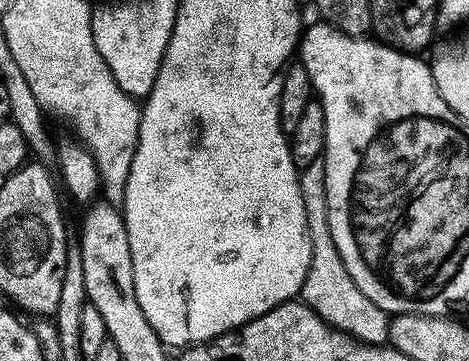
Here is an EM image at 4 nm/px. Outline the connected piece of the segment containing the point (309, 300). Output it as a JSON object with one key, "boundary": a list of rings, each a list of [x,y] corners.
{"boundary":[[[315,161],[303,166],[300,173],[300,190],[306,207],[308,234],[312,240],[312,259],[310,271],[307,272],[302,290],[302,300],[320,316],[327,325],[333,325],[364,341],[368,345],[383,345],[388,341],[389,314],[381,311],[362,291],[358,291],[358,283],[350,277],[350,271],[345,267],[338,247],[334,245],[334,235],[330,235],[328,222],[328,204],[326,203],[326,183],[324,182],[324,162]]]}

